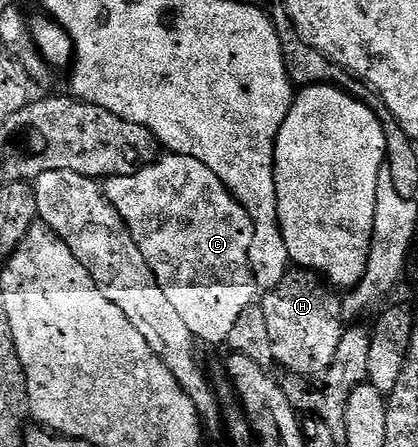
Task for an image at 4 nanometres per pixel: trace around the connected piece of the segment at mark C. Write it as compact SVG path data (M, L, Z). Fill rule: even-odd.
M184 153L161 156L153 165L134 175L107 178L103 186L110 203L118 215L122 215L130 235L134 235L138 251L142 251L146 263L150 263L158 287L162 287L166 300L173 305L174 311L178 311L186 327L190 327L197 342L223 346L234 323L238 323L238 315L258 301L254 271L250 267L250 243L254 243L256 225L242 203L238 203L226 182L218 179L206 163Z

